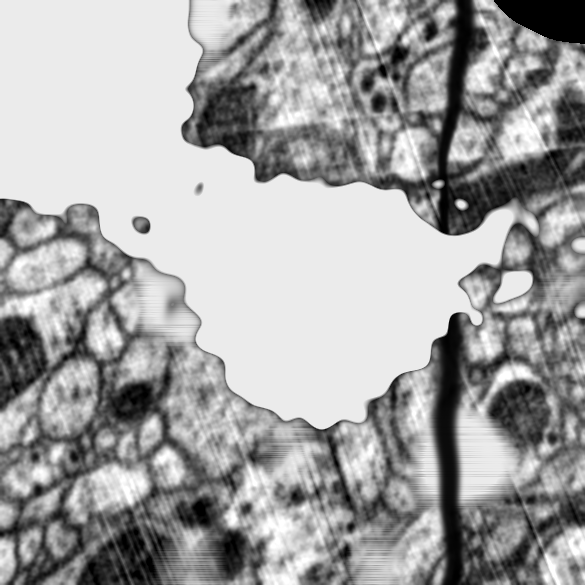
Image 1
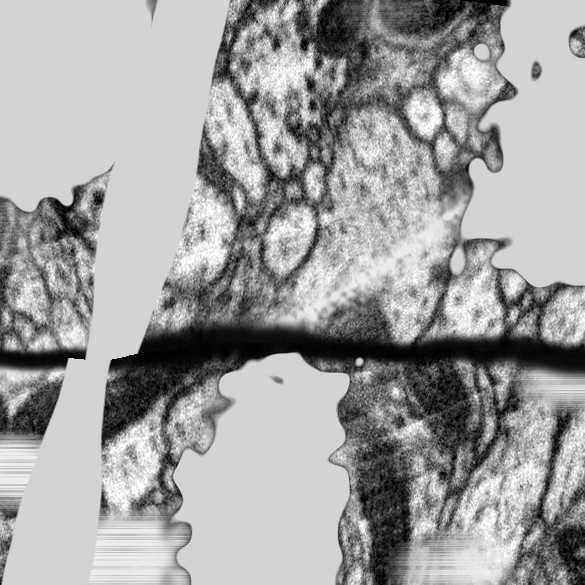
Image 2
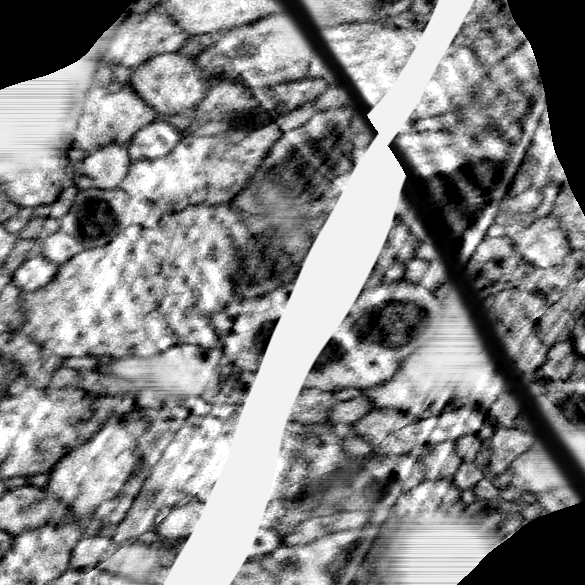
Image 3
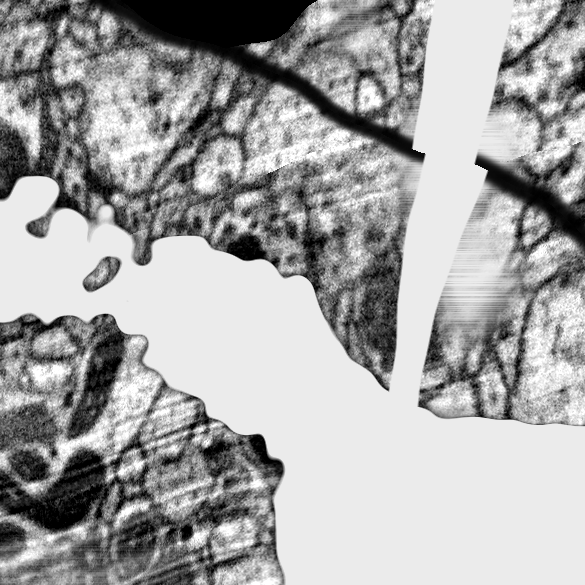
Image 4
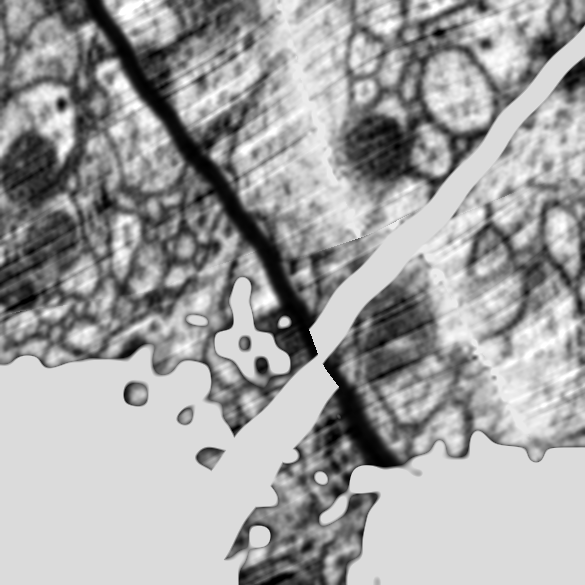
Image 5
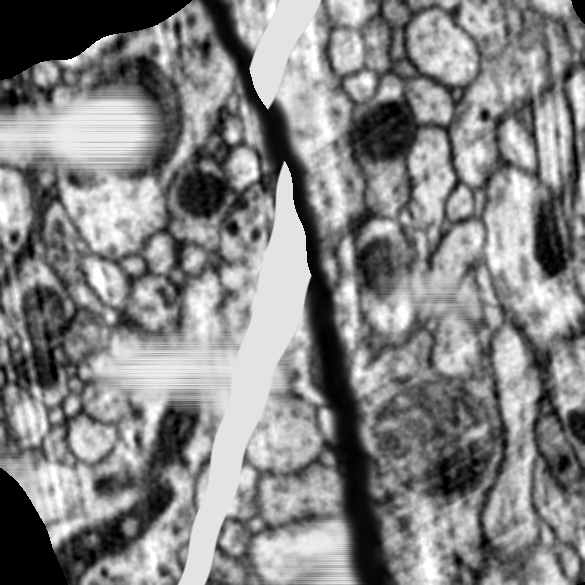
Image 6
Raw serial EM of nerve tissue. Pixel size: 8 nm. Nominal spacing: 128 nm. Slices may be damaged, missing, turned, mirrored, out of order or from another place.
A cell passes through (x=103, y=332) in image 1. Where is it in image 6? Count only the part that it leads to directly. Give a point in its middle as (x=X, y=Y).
(x=433, y=102)

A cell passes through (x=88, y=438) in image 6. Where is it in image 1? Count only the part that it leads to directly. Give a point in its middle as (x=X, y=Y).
(x=561, y=218)

